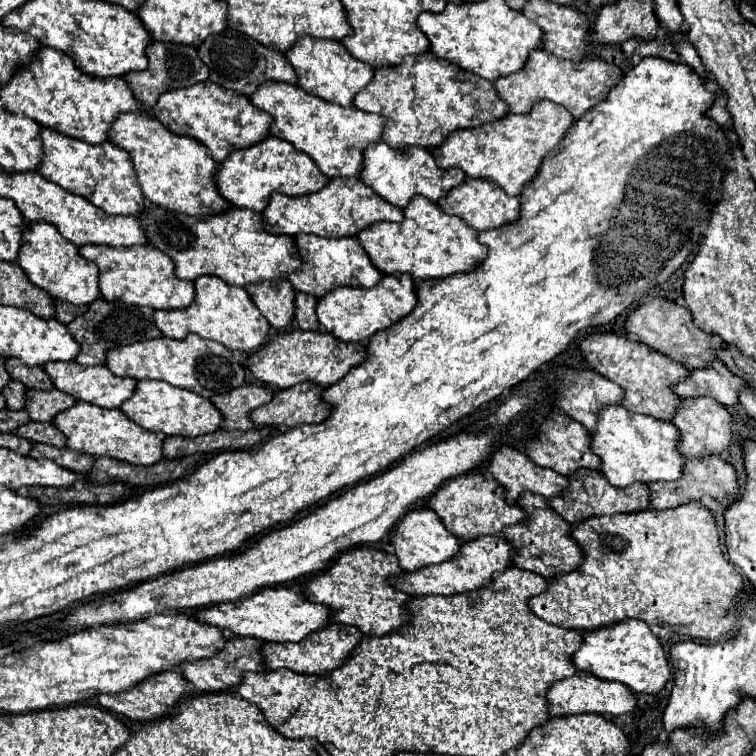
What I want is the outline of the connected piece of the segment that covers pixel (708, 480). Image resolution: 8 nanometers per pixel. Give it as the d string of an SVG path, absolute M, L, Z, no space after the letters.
M715 455L687 459L683 465L681 477L673 483L649 483L649 503L653 509L671 509L687 501L697 501L703 495L709 495L713 499L727 499L727 497L733 497L735 493L737 493L735 469Z

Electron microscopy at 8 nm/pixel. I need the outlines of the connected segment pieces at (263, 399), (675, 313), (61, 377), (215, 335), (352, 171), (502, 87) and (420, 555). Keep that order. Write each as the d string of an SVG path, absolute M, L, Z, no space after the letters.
M241 385L233 391L211 397L213 405L219 409L219 413L223 417L219 427L249 431L251 427L255 427L249 419L249 413L253 409L257 409L259 405L269 403L273 393L275 393L275 389L269 389L263 385Z
M651 299L639 307L635 307L629 317L625 319L625 331L627 335L635 337L637 341L645 343L649 349L663 353L665 357L683 363L685 367L707 367L711 361L717 359L715 351L723 345L723 341L713 335L713 333L705 333L703 329L695 327L689 311L685 307L675 305L669 299Z
M53 361L53 363L45 363L43 369L45 369L45 373L51 379L51 383L57 389L61 389L63 393L73 395L75 399L87 401L87 403L97 405L97 407L103 407L103 409L119 407L123 401L127 401L133 395L135 385L137 385L135 379L115 377L105 365L99 365L99 367L83 367L83 365L75 363L75 361Z
M215 275L197 277L193 283L195 283L195 299L189 307L173 309L173 311L155 311L153 315L155 325L165 337L185 339L189 333L195 333L201 339L211 339L223 343L231 351L237 349L245 353L253 353L257 347L265 343L265 337L269 333L269 323L253 305L253 301L243 291L243 287L227 285Z
M265 81L249 101L273 117L269 133L289 141L297 151L307 153L325 177L355 177L363 167L363 149L369 143L381 141L385 119L375 113L359 111L357 107L341 107L321 97L305 93L297 85Z
M533 49L529 51L529 57L521 71L497 79L493 87L497 95L507 103L511 113L529 113L533 103L547 99L565 107L575 119L579 119L593 105L597 105L599 101L605 101L607 93L611 91L613 85L619 83L621 77L623 73L617 65L605 63L601 59L571 61L571 59L559 59L547 53L545 49Z
M415 507L393 529L391 545L395 547L395 555L397 555L399 567L405 569L405 571L415 571L415 569L421 569L425 565L443 563L445 559L451 559L455 555L455 551L459 551L461 541L453 533L449 533L445 529L445 525L441 523L441 519L437 519L433 509Z

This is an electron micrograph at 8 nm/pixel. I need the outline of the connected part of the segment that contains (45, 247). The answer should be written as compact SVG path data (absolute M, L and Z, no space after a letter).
M29 223L23 231L23 243L17 255L19 267L25 271L27 279L47 291L53 299L63 299L73 305L89 305L101 297L97 289L97 265L89 263L79 255L77 245L69 243L59 231L49 223Z

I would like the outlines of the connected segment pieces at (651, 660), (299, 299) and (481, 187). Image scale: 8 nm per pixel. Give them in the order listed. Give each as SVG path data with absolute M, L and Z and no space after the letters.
M623 619L619 623L607 625L607 627L599 627L593 631L585 631L583 633L583 645L571 655L571 663L587 673L593 673L605 681L619 681L623 685L627 685L629 689L637 691L637 693L659 693L667 679L671 677L671 669L669 669L669 661L667 655L659 643L659 639L649 631L649 625L645 621L639 619Z
M297 293L295 295L295 323L299 329L303 331L317 331L319 323L317 323L317 315L315 315L315 305L317 299L305 293Z
M467 177L459 187L453 187L445 197L437 201L437 205L455 217L461 217L467 225L471 225L475 231L487 231L487 229L497 229L505 223L513 223L519 217L519 199L505 195L501 187L485 181L485 179L471 179Z

